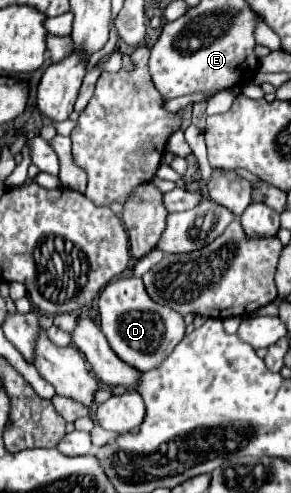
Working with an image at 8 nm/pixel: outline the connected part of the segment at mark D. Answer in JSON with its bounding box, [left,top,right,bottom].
[98,277,184,371]

